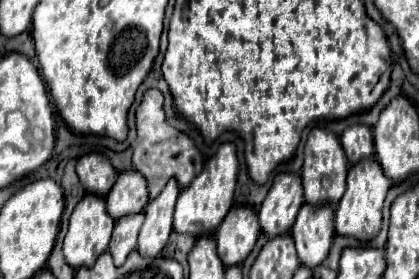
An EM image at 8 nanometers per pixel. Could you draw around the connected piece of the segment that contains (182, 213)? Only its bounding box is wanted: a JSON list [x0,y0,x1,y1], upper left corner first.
[174,142,238,238]

